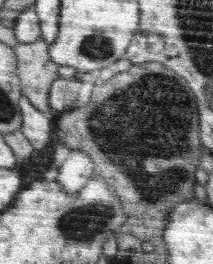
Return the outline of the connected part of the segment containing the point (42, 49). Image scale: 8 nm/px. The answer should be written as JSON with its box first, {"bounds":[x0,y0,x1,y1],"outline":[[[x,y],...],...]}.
{"bounds":[16,39,59,110],"outline":[[[41,39],[31,44],[18,43],[16,52],[19,58],[19,76],[23,77],[23,92],[27,98],[42,110],[52,110],[51,91],[54,82],[59,80],[59,65],[52,58],[50,43]]]}

